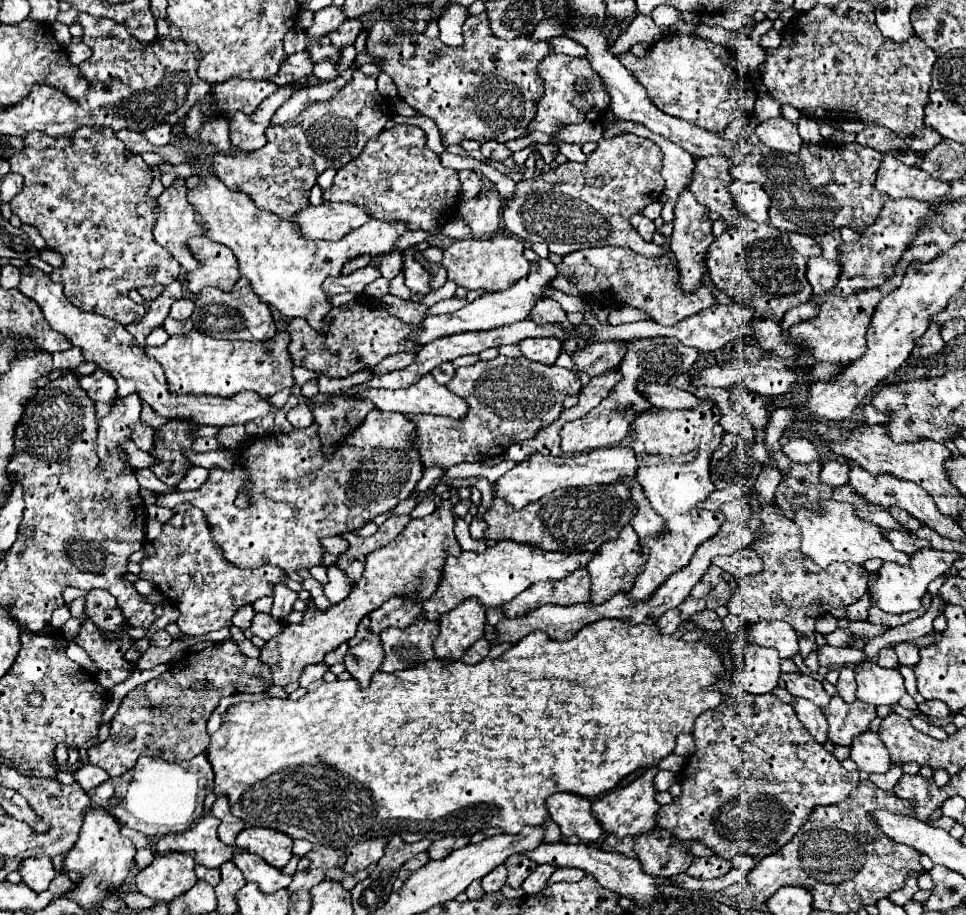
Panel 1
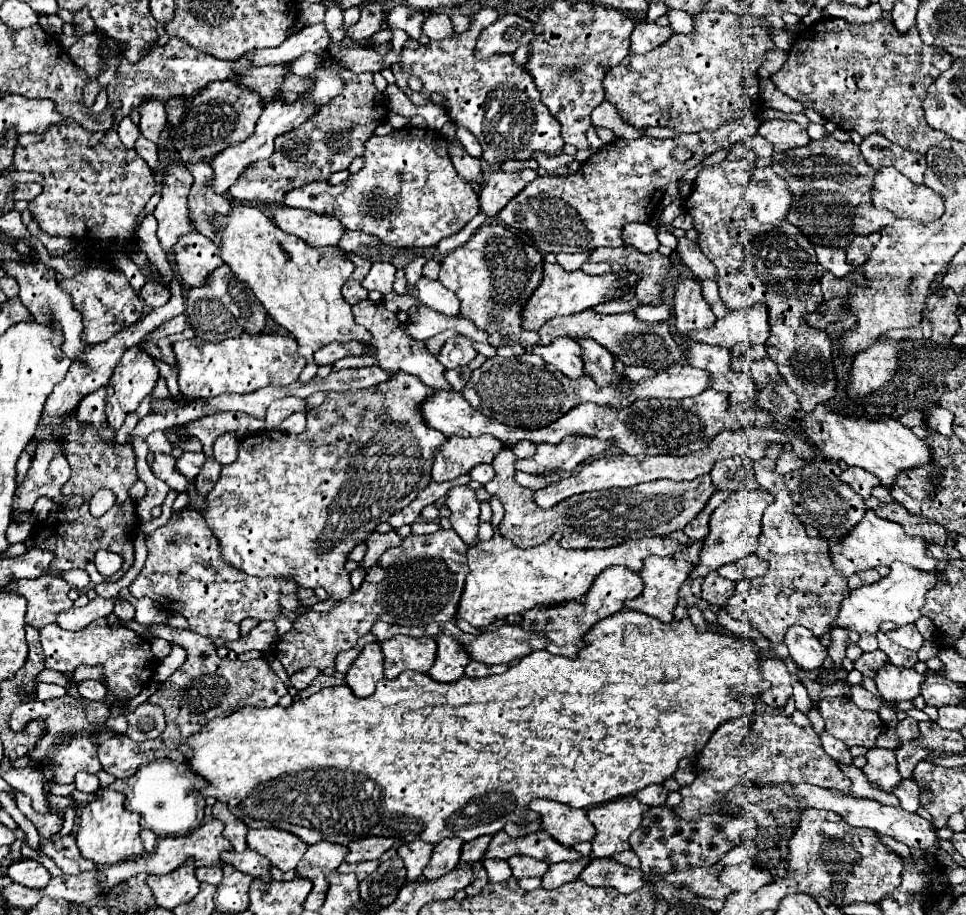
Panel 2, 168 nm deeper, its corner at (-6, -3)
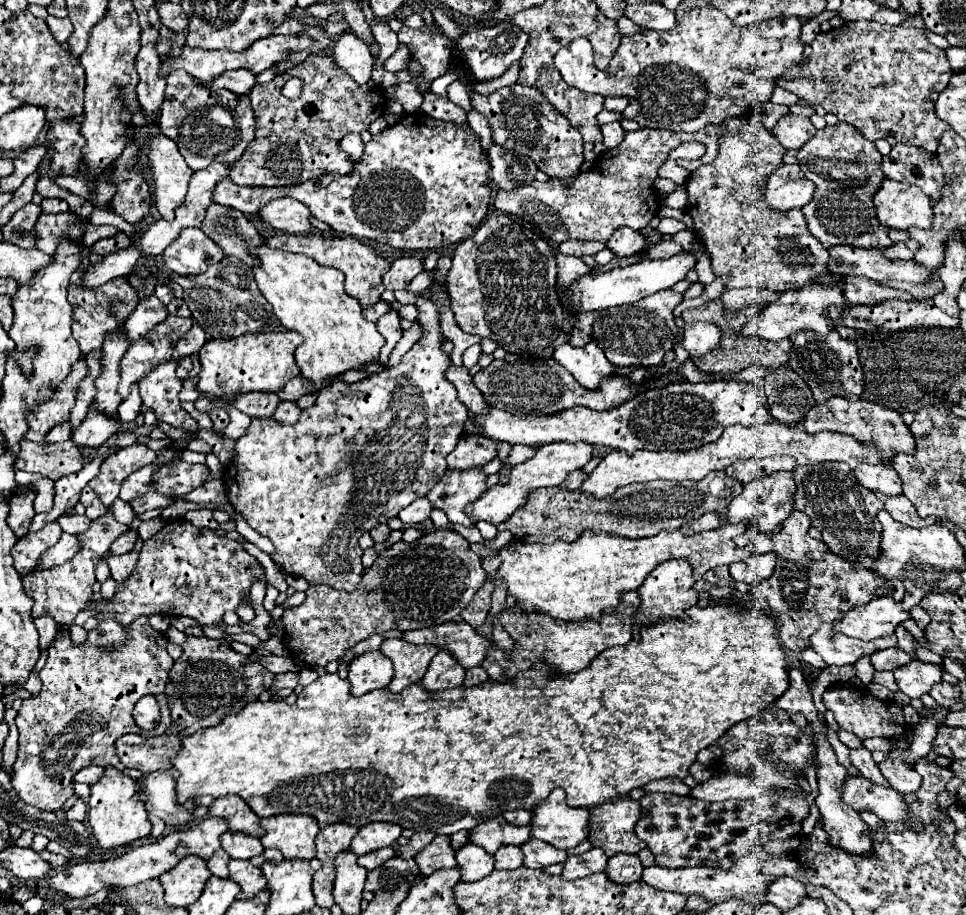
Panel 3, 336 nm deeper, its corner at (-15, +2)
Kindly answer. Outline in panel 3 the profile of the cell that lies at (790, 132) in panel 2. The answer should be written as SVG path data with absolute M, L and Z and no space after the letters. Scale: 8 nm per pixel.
M786 114L778 120L772 134L784 148L802 148L816 134L816 128L806 116Z

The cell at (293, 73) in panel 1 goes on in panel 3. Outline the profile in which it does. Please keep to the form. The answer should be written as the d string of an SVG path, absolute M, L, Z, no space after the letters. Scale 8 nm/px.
M236 70L236 72L226 72L224 76L220 76L216 82L206 84L208 88L228 88L236 94L248 94L250 88L254 88L256 84L256 74L248 72L248 70Z

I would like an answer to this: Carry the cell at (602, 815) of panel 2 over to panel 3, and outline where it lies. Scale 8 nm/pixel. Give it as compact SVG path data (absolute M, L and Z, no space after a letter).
M626 796L616 802L606 802L590 810L590 836L588 840L594 846L600 846L606 856L618 852L636 854L646 844L638 840L634 826L640 820L640 802Z

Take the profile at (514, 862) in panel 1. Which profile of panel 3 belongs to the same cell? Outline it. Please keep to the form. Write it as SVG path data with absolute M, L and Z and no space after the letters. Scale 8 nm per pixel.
M532 838L528 844L524 844L522 852L524 852L526 868L546 868L550 864L558 864L568 858L568 854L564 850L552 848L552 844L544 844L542 840L536 840L536 838Z

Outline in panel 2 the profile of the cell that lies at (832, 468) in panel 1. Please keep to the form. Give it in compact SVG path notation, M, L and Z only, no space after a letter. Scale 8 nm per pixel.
M849 467L839 477L847 485L851 485L863 499L871 497L871 489L879 487L879 479L875 475L871 475L871 473L867 473L865 469L859 469L859 467Z

